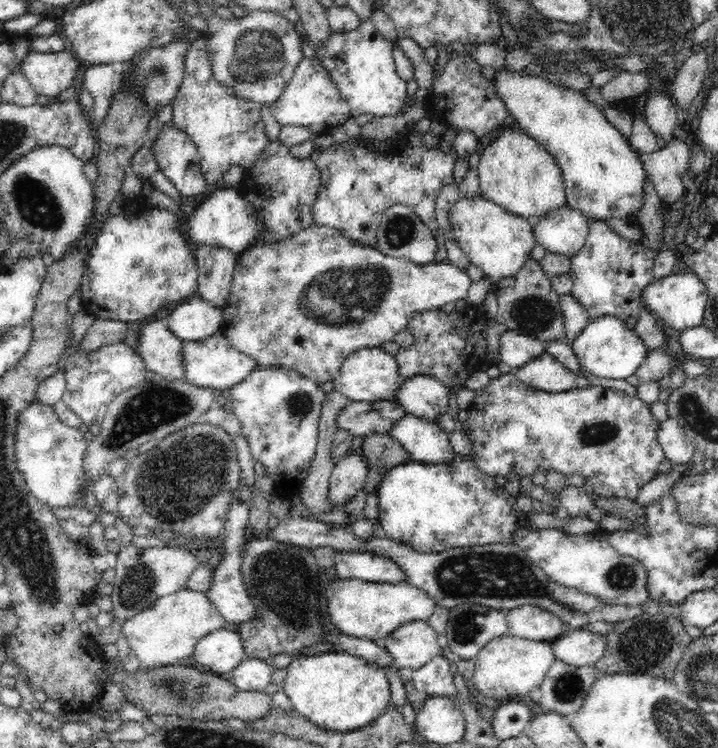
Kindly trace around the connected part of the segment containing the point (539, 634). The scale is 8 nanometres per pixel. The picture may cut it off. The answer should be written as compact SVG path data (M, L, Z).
M518 606L506 613L506 634L514 637L552 643L570 630L561 618L538 606Z

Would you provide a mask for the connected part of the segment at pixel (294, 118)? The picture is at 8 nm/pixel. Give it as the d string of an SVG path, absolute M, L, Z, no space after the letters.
M304 57L284 88L284 92L270 106L276 121L281 126L304 126L312 135L329 134L332 129L344 124L352 117L349 105L340 96L340 91L331 80L328 70L315 57Z

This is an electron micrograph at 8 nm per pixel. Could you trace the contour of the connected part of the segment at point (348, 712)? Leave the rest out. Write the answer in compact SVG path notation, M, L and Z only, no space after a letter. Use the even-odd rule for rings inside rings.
M329 651L315 656L300 655L294 657L287 668L283 691L290 698L291 706L296 713L300 713L323 729L350 732L362 728L376 720L391 701L390 683L385 670L352 654Z

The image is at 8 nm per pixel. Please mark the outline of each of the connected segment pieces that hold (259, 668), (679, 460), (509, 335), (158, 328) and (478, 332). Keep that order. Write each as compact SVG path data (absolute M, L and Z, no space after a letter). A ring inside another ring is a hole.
M246 657L228 677L238 690L263 691L274 670L265 661Z
M668 416L666 420L660 422L657 435L665 458L673 465L691 463L695 446L675 418Z
M504 329L499 339L499 358L512 369L519 369L545 352L545 342L536 337Z
M165 320L142 324L136 338L137 353L146 368L170 380L185 378L182 345L183 340L172 334Z
M465 307L448 312L440 308L417 313L406 329L414 336L412 346L403 347L399 359L401 380L414 375L430 376L438 379L448 390L453 385L466 388L464 382L482 366L487 354L484 328L488 324L486 311L482 307Z

